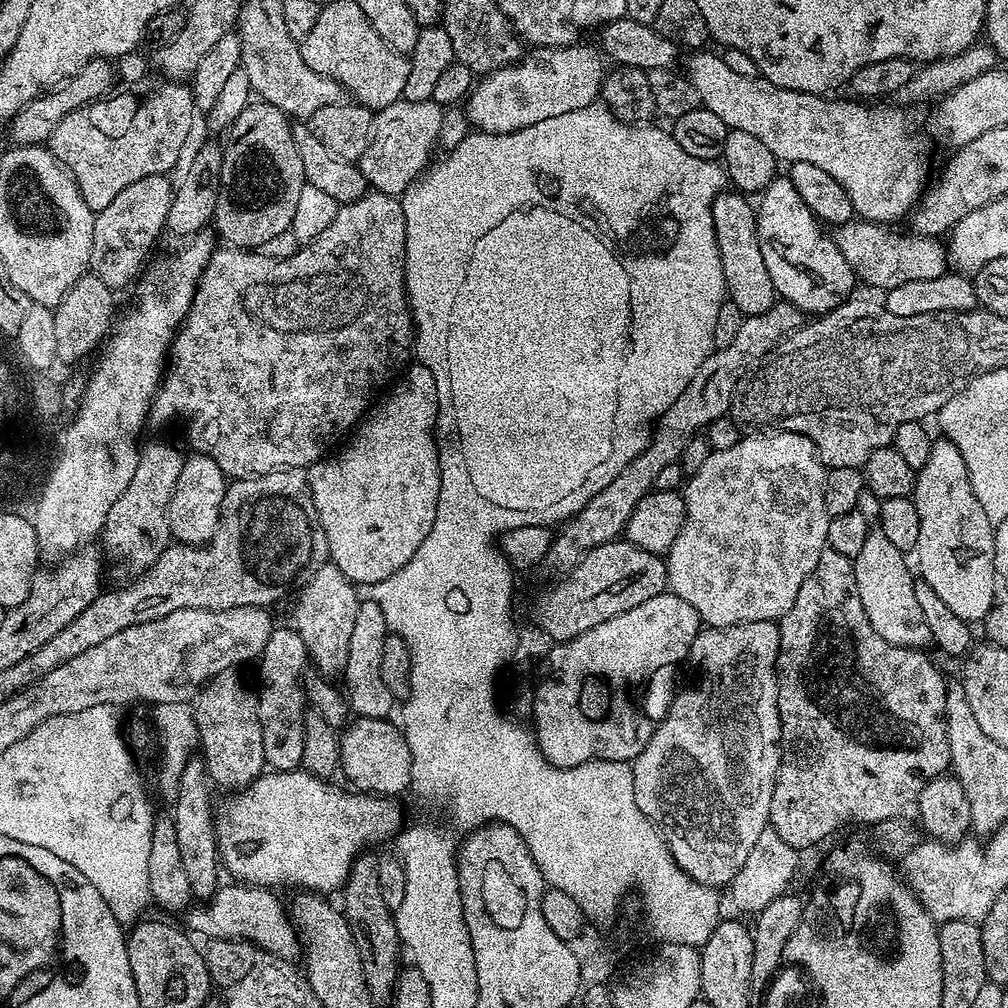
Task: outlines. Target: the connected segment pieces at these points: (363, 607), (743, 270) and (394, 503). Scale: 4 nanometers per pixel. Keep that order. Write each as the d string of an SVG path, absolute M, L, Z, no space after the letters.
M361 599L358 615L354 617L354 631L350 633L350 654L342 673L342 688L346 693L349 709L357 717L382 720L393 715L394 698L390 690L386 690L386 682L382 682L382 642L386 642L389 635L386 617L383 616L378 602Z
M725 190L712 204L712 225L716 231L718 254L722 258L722 270L726 274L728 296L745 316L762 314L777 302L776 287L770 282L770 270L762 259L762 246L758 246L756 233L756 208L747 195L735 190Z
M416 362L411 366L405 367L402 378L395 381L392 390L393 392L373 412L371 409L361 419L358 427L351 433L350 439L343 445L345 448L341 452L333 451L331 454L325 455L323 460L316 461L306 472L308 485L314 498L314 506L318 510L318 522L322 522L322 530L326 534L331 563L336 564L338 570L342 570L342 574L346 574L346 578L350 578L352 583L357 586L382 582L382 578L390 578L390 574L402 570L402 566L406 566L406 562L410 562L414 550L418 550L418 546L422 546L426 534L430 534L430 528L434 523L434 514L438 504L440 470L439 454L436 449L436 433L434 431L436 415L439 410L438 382L434 378L434 374L430 374L430 370L424 364Z

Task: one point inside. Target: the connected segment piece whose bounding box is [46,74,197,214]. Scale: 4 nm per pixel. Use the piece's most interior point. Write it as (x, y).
(108, 144)

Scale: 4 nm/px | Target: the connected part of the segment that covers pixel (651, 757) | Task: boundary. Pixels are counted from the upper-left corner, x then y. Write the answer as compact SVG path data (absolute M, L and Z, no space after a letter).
M775 620L764 622L746 622L725 628L705 627L694 638L691 655L700 659L700 677L681 691L677 699L670 706L668 713L653 727L650 742L631 761L634 774L634 798L638 802L638 810L646 814L646 818L656 825L662 833L672 856L678 866L694 882L705 884L714 889L719 889L720 884L731 885L734 874L742 870L742 862L746 862L750 850L754 850L754 842L758 842L758 834L769 827L768 815L770 814L770 798L776 781L776 771L780 765L780 715L778 714L778 690L776 689L776 661L780 659L780 625Z

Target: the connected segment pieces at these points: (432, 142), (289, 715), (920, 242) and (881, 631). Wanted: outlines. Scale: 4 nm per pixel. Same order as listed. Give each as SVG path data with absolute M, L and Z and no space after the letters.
M403 98L375 113L372 142L358 161L360 172L375 191L397 198L403 197L404 191L416 181L433 159L432 147L435 149L440 139L444 113L445 109L431 99L410 102Z
M276 626L258 659L260 688L256 692L258 718L262 726L262 754L265 765L278 772L295 772L302 762L302 730L304 729L304 676L309 667L308 651L295 627Z
M853 218L835 229L834 239L838 250L850 262L853 272L872 288L887 290L902 282L914 282L922 278L938 278L950 268L950 253L939 239L931 236L908 234L895 236L887 227L875 222Z
M878 528L871 529L862 546L861 553L855 556L855 582L858 585L858 596L866 610L867 618L879 635L903 648L925 649L932 644L930 626L923 617L922 606L915 597L915 577L908 568L906 554L891 544L886 534Z

